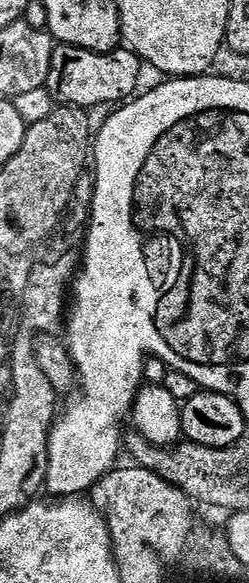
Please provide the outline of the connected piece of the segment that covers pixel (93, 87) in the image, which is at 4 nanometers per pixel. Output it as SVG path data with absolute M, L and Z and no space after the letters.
M58 45L52 53L52 65L48 69L45 88L54 98L55 104L64 107L95 109L94 107L102 107L105 103L121 105L135 98L142 71L144 72L142 60L129 49L115 49L105 55L79 47Z

